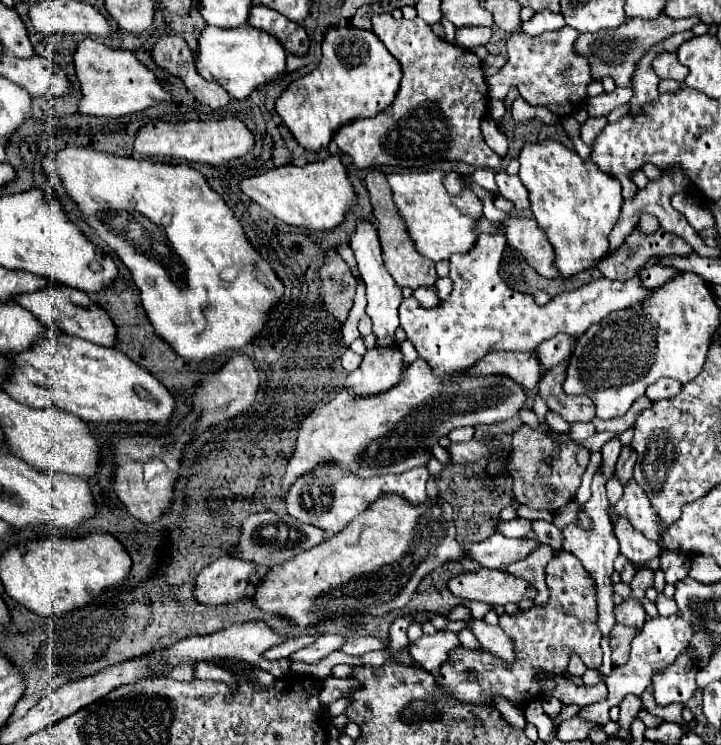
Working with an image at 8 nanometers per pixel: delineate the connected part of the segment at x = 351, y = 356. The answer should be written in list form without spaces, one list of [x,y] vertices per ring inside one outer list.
[[[346,349],[346,353],[342,355],[342,367],[346,371],[354,371],[354,369],[360,367],[360,363],[362,363],[362,355],[354,353],[352,349]]]

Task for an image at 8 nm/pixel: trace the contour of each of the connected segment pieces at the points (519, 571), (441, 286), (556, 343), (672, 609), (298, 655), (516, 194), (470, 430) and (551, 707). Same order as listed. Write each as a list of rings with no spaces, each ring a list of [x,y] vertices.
[[[540,547],[536,553],[530,555],[530,563],[520,561],[508,567],[508,573],[526,579],[530,585],[534,585],[538,589],[538,595],[534,599],[534,605],[544,605],[548,601],[548,587],[545,582],[546,563],[552,559],[552,551],[550,547]]]
[[[438,277],[435,285],[440,301],[444,301],[444,299],[448,298],[453,287],[452,280],[449,277]]]
[[[556,335],[554,339],[548,339],[546,343],[538,345],[538,359],[550,369],[550,367],[562,363],[570,355],[574,343],[576,343],[576,337]]]
[[[660,593],[660,595],[658,595],[658,599],[656,599],[656,607],[658,607],[658,611],[660,611],[660,615],[662,615],[662,617],[678,615],[676,601],[674,601],[674,599],[668,599],[668,597],[664,597],[662,593]]]
[[[324,635],[320,637],[316,643],[296,651],[294,655],[290,655],[290,661],[302,661],[302,663],[318,663],[320,659],[328,657],[332,651],[342,649],[342,643],[346,643],[344,635]]]
[[[504,171],[496,173],[496,183],[498,183],[498,191],[500,195],[508,197],[516,209],[528,209],[530,201],[528,201],[528,191],[522,185],[518,175],[508,175]]]
[[[458,427],[458,429],[452,429],[448,433],[448,437],[456,443],[456,441],[470,441],[474,437],[474,427]]]
[[[546,697],[544,699],[544,711],[546,711],[546,715],[550,719],[556,719],[558,713],[560,713],[560,709],[562,709],[562,703],[558,699],[554,699],[554,697]]]

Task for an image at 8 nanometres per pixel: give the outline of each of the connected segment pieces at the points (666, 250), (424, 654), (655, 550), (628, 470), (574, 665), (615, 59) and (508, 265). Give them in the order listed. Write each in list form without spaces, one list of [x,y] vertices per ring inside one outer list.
[[[662,229],[652,235],[632,231],[632,235],[626,237],[624,245],[614,255],[598,263],[598,269],[608,279],[628,281],[636,275],[648,257],[686,257],[690,253],[692,247],[684,239],[672,233],[664,233]]]
[[[438,631],[434,635],[422,635],[420,639],[408,646],[408,650],[415,662],[436,675],[440,665],[448,659],[454,647],[462,647],[458,633]]]
[[[614,519],[614,535],[620,541],[620,553],[626,555],[634,565],[640,565],[660,555],[660,547],[642,537],[642,533],[634,531],[626,519]]]
[[[630,445],[622,447],[622,453],[618,457],[618,463],[616,463],[616,473],[620,477],[622,483],[628,483],[628,479],[632,477],[632,471],[634,471],[634,463],[636,463],[636,455],[634,455],[634,449]]]
[[[572,653],[568,659],[568,673],[574,677],[582,677],[584,671],[586,671],[586,665],[582,663],[582,659],[576,653]]]
[[[662,11],[658,15],[658,19],[628,19],[622,27],[618,27],[614,31],[608,29],[608,33],[604,33],[604,31],[582,33],[576,41],[576,51],[590,59],[592,75],[596,81],[600,81],[602,77],[612,77],[618,87],[630,87],[632,71],[634,71],[638,59],[642,59],[642,55],[646,51],[650,51],[656,43],[664,41],[666,37],[670,37],[674,33],[692,29],[696,23],[700,23],[700,19],[670,19]]]
[[[512,247],[504,249],[502,263],[500,263],[500,275],[506,281],[506,285],[518,293],[528,293],[534,295],[536,291],[546,291],[550,297],[556,297],[564,291],[576,289],[586,283],[586,277],[578,273],[574,279],[546,279],[538,275],[526,259]]]

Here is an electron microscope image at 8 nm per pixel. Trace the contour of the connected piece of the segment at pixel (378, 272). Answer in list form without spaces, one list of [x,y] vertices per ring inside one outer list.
[[[368,221],[358,223],[356,233],[350,239],[350,249],[354,251],[354,257],[356,257],[358,267],[360,267],[360,275],[366,283],[366,295],[368,295],[366,313],[374,323],[374,333],[378,337],[378,345],[392,345],[394,331],[398,329],[398,307],[402,303],[402,287],[398,287],[398,283],[394,283],[392,275],[386,271],[376,227]]]

